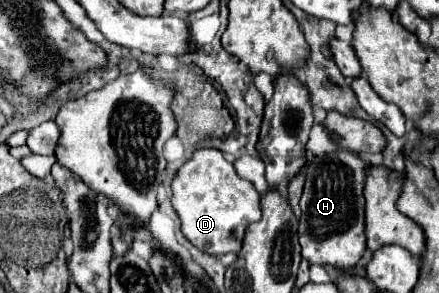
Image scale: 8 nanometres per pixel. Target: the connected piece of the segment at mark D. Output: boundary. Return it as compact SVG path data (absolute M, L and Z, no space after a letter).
M197 149L193 153L193 157L181 165L181 169L177 171L173 183L171 183L171 189L173 189L173 197L171 197L171 203L173 203L173 209L177 211L179 219L181 219L181 231L183 235L201 251L209 253L209 255L225 255L229 251L233 253L239 253L241 249L241 243L243 243L243 235L245 235L245 229L251 225L251 223L257 223L261 219L261 197L255 189L255 185L247 179L241 179L233 167L233 163L229 163L223 153L219 149Z

